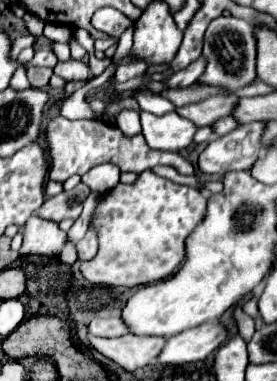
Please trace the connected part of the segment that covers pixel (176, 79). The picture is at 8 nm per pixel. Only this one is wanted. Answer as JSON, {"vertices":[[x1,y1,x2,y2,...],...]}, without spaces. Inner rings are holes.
{"vertices":[[198,58,198,60,192,62,188,68,180,70,180,72,174,72,168,80,164,80,164,84,166,84,168,88,188,88,188,86,192,86,192,84,198,80,198,76,204,72,204,66,206,66,206,60,204,60,204,58]]}

